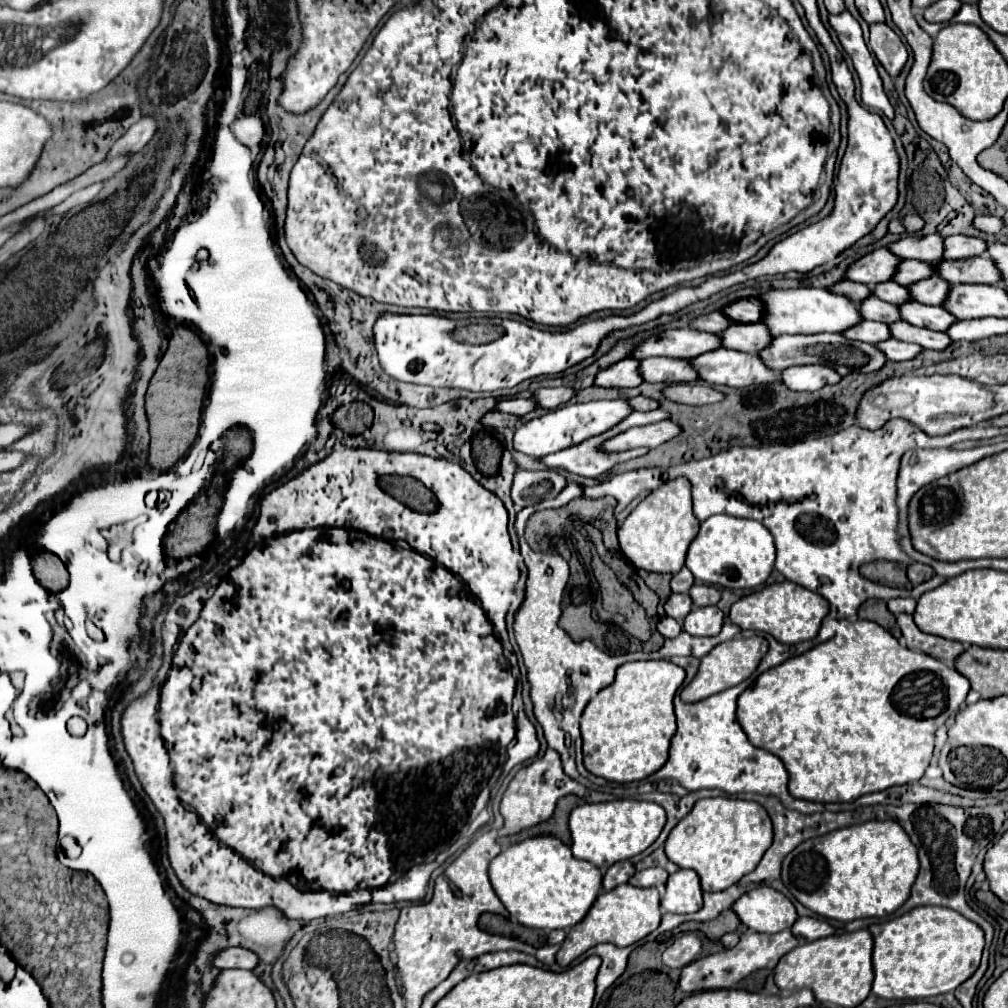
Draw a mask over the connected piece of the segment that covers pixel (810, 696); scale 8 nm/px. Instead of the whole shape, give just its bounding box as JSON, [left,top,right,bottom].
[737,620,971,802]

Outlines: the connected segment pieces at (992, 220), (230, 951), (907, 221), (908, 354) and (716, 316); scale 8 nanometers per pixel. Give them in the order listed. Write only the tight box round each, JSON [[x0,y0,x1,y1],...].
[[973,216,1003,234],[211,948,257,970],[903,214,923,234],[875,338,921,360],[689,312,733,332]]

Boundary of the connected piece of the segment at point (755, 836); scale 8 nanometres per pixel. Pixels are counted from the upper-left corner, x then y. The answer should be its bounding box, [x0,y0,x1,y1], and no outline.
[665,798,773,892]

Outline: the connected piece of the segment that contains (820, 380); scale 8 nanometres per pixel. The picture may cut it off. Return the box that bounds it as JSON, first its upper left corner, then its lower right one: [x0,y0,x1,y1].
[781,366,841,392]

